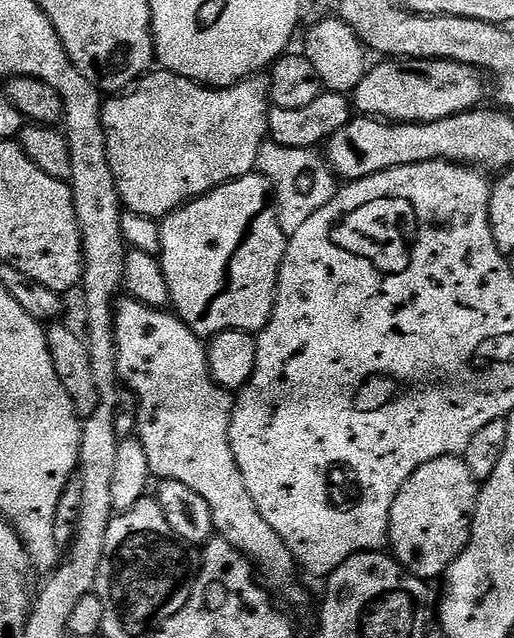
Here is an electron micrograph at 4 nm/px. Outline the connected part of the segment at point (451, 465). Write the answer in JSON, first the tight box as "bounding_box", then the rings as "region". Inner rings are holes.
{"bounding_box":[388,455,479,581],"region":[[[445,455],[436,461],[428,461],[428,465],[420,465],[420,469],[416,469],[412,477],[404,481],[392,505],[388,543],[391,548],[394,546],[392,548],[394,558],[423,581],[441,580],[446,570],[452,565],[452,561],[460,557],[460,553],[466,547],[466,542],[470,540],[470,524],[474,506],[478,503],[479,490],[479,480],[472,477],[465,458]]]}

